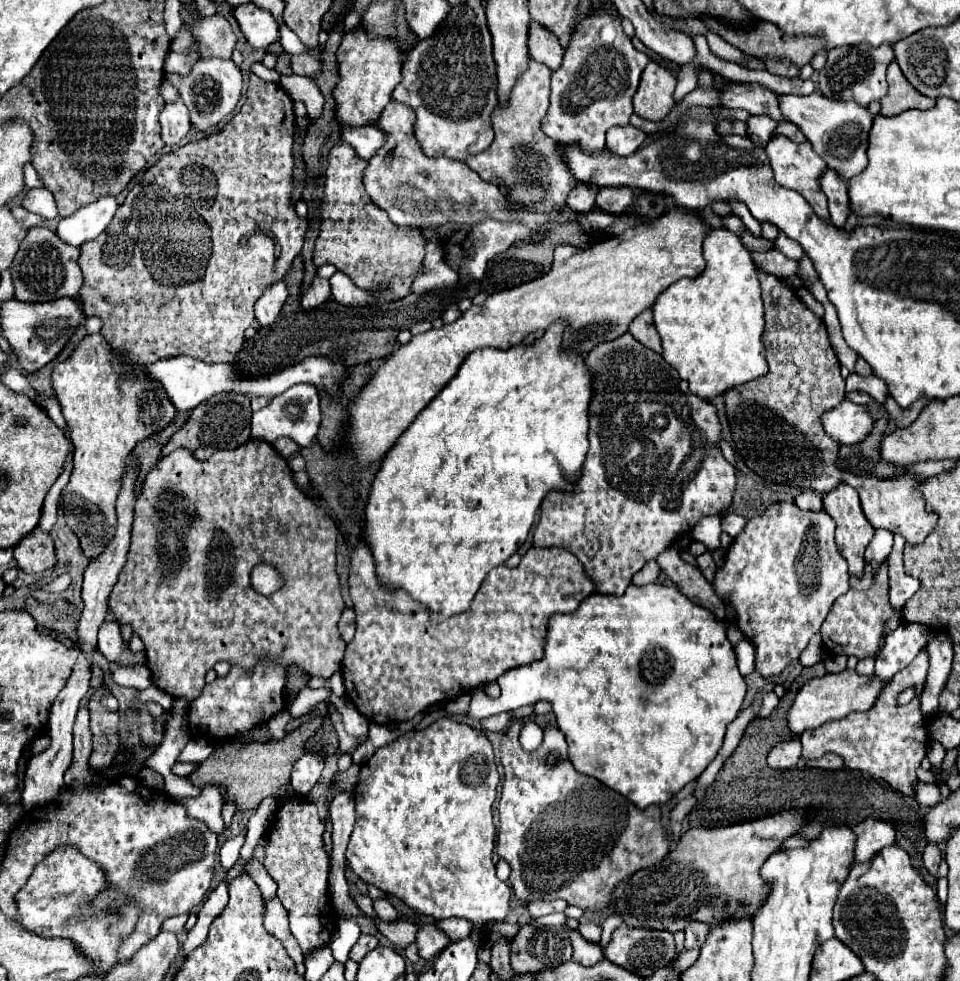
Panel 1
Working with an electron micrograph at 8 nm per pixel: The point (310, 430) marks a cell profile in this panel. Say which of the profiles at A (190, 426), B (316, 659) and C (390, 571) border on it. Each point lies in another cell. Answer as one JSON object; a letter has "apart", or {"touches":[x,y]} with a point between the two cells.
{"A":{"touches":[250,425]},"B":{"touches":[261,440]},"C":"apart"}

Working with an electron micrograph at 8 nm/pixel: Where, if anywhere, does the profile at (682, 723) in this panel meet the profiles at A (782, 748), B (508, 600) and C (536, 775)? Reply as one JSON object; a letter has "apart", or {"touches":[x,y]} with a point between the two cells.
{"A":"apart","B":{"touches":[546,637]},"C":{"touches":[595,777]}}

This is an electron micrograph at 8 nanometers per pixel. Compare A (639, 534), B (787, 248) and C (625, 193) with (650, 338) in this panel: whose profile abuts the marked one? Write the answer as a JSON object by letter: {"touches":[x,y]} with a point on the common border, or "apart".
{"A":{"touches":[642,343]},"B":"apart","C":"apart"}

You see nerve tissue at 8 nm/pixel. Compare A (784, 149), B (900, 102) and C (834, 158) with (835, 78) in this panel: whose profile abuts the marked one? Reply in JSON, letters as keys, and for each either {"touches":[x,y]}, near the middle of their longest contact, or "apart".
{"A":"apart","B":{"touches":[886,79]},"C":{"touches":[841,99]}}

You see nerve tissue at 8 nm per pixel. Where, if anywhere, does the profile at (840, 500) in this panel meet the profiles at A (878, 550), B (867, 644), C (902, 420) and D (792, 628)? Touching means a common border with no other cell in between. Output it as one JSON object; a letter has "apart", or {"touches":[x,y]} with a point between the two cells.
{"A":{"touches":[866,547]},"B":{"touches":[857,575]},"C":"apart","D":{"touches":[835,541]}}

